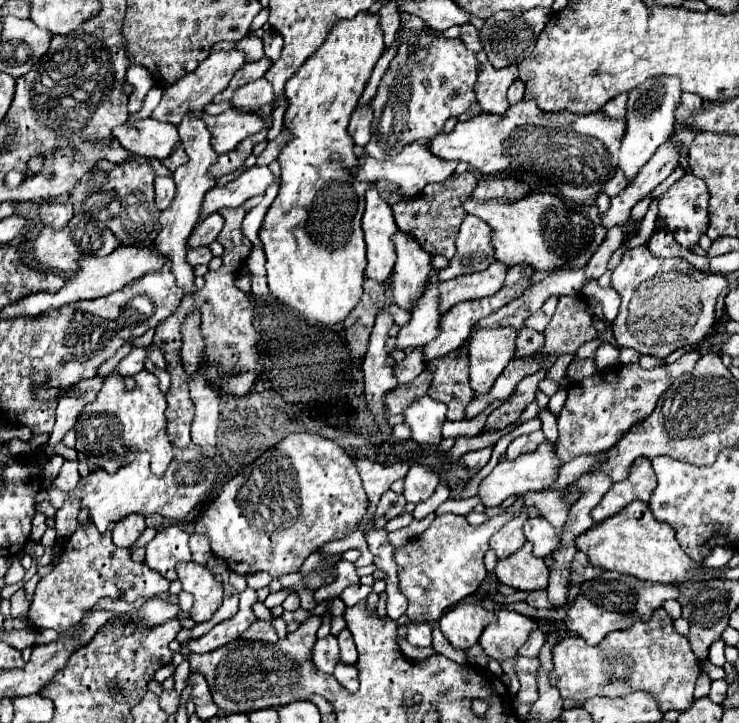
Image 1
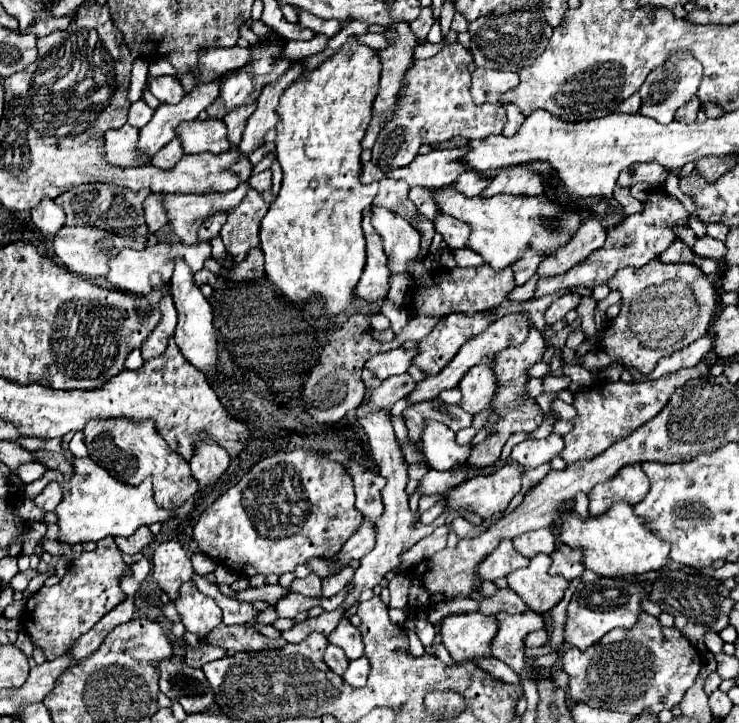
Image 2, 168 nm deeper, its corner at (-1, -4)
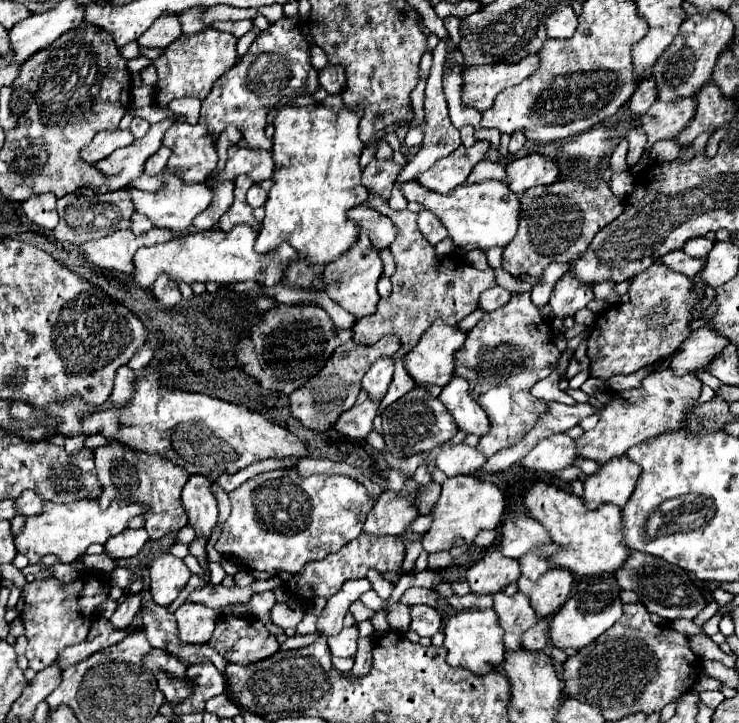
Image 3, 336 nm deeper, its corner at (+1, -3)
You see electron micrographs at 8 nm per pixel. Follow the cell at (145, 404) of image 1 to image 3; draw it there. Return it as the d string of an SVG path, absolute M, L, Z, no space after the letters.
M108 439L106 445L96 447L94 463L98 471L98 481L104 487L102 497L100 497L104 509L112 499L122 501L122 505L128 505L134 501L150 505L150 511L144 515L146 531L150 539L160 539L170 531L178 531L186 527L188 515L180 501L180 491L182 491L182 485L186 483L186 477L190 477L190 473L184 467L174 465L170 459L158 453L138 451L130 445L120 443L118 439Z

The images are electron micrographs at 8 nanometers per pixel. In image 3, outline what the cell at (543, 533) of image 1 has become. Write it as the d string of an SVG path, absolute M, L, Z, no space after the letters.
M510 517L502 525L502 553L512 559L520 559L528 551L538 551L550 545L546 529L532 517Z

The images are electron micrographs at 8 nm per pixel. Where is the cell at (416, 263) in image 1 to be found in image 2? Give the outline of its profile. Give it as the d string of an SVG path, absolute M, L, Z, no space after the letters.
M372 206L372 226L378 230L384 254L388 258L390 272L406 272L406 262L416 258L420 252L420 234L418 230L406 222L404 218L384 210L380 206Z

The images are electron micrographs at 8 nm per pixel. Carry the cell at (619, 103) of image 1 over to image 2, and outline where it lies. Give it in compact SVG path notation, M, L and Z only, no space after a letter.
M632 94L628 100L624 100L618 108L620 112L626 112L626 114L632 114L632 112L638 112L640 110L640 94Z

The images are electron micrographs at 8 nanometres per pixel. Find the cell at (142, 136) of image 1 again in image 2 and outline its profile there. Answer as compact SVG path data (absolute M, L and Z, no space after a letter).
M124 124L118 130L108 130L104 134L104 158L114 166L136 166L146 164L148 160L136 152L138 128Z

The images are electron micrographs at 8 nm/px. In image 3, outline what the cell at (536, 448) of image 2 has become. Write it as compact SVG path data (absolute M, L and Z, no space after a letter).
M556 433L544 441L540 441L526 457L520 459L520 465L532 471L554 473L572 465L576 457L574 439L566 433Z

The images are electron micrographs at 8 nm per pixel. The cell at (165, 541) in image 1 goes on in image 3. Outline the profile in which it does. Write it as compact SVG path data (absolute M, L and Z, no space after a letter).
M162 553L150 567L150 593L156 605L168 607L190 579L190 569L172 553Z

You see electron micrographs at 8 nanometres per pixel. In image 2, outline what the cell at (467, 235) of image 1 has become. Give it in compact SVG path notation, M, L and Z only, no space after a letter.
M438 214L434 218L434 226L436 226L436 232L444 238L444 242L448 246L454 246L454 248L466 246L468 236L470 236L470 228L464 222L460 222L452 216L446 216L446 214Z

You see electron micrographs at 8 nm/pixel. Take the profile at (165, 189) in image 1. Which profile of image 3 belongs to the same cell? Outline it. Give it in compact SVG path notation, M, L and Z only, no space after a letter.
M134 213L132 215L132 225L130 225L130 229L136 233L136 235L144 235L146 231L150 231L154 225L152 225L152 221L146 217L146 215L142 215L142 213Z

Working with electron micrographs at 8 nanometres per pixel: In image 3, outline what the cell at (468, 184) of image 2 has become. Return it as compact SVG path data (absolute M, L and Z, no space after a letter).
M480 161L474 165L472 173L468 175L466 183L480 183L486 179L496 179L496 181L504 181L506 171L502 163L494 163L494 161Z

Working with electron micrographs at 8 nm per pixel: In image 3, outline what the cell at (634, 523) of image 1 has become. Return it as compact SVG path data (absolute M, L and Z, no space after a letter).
M536 483L532 489L528 489L524 503L530 509L532 517L544 525L552 543L562 547L552 557L552 563L562 569L568 569L582 577L614 573L624 565L628 555L634 553L634 549L624 545L624 531L620 525L622 509L616 505L606 503L590 511L584 507L584 501L580 497L546 483Z

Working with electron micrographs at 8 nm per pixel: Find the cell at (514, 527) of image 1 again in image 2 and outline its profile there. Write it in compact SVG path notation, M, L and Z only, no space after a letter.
M502 540L500 546L480 562L476 576L482 582L484 580L494 582L496 578L502 578L502 576L506 576L506 574L510 574L510 572L514 572L518 568L528 566L528 562L530 562L528 558L524 558L522 554L518 554L514 550L512 540Z

